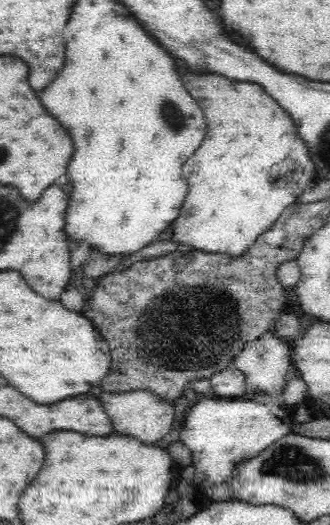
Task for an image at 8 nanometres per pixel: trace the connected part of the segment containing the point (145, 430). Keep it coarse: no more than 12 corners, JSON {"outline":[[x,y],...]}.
{"outline":[[150,390],[103,392],[117,434],[153,444],[175,407]]}

